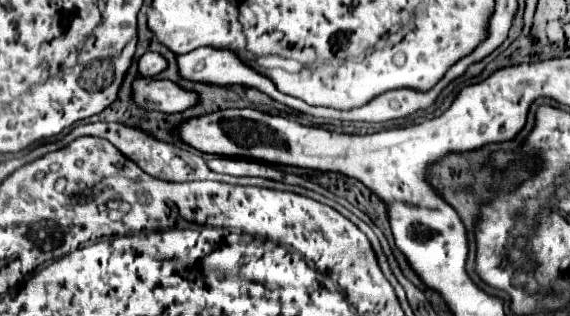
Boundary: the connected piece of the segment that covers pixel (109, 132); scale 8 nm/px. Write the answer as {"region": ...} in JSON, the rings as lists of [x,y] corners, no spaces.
{"region":[[[114,122],[80,124],[80,126],[76,126],[70,134],[66,134],[62,140],[42,144],[42,146],[34,148],[32,152],[28,152],[28,154],[24,156],[24,162],[30,162],[30,160],[34,160],[34,158],[38,158],[38,156],[44,156],[44,154],[48,154],[48,152],[60,150],[60,148],[68,146],[72,140],[76,140],[76,138],[80,138],[80,136],[98,136],[98,138],[106,138],[106,140],[108,140],[108,142],[112,142],[112,144],[114,144],[114,146],[116,146],[122,154],[126,154],[128,158],[132,158],[132,160],[134,160],[134,162],[136,162],[136,164],[138,164],[144,172],[148,172],[148,174],[150,174],[150,176],[154,176],[154,178],[172,180],[172,182],[186,182],[186,180],[216,180],[216,182],[230,182],[230,184],[244,184],[244,186],[264,186],[264,188],[274,188],[274,190],[290,190],[290,192],[296,192],[296,194],[310,196],[310,198],[314,198],[314,200],[318,200],[318,202],[324,202],[324,204],[328,204],[328,206],[336,208],[336,210],[338,210],[340,214],[344,214],[346,218],[350,216],[350,212],[348,212],[346,208],[342,208],[340,204],[336,204],[336,202],[332,202],[332,200],[328,200],[328,198],[324,198],[324,196],[320,196],[320,194],[316,194],[316,192],[312,192],[312,190],[306,190],[306,188],[302,188],[302,186],[288,186],[288,184],[284,184],[284,182],[266,180],[266,178],[232,178],[232,176],[216,174],[216,172],[212,172],[210,168],[190,168],[190,166],[188,166],[188,164],[184,164],[182,160],[176,160],[176,152],[174,152],[176,144],[162,142],[162,140],[158,140],[158,138],[150,136],[148,132],[144,132],[142,128],[132,128],[132,126],[114,124]]]}

